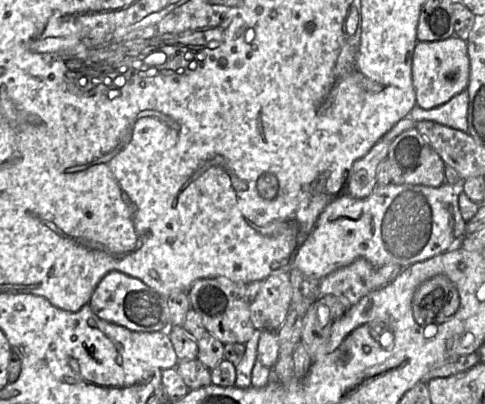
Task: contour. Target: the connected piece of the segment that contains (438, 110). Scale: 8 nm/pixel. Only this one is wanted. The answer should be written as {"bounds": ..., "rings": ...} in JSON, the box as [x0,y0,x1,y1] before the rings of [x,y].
{"bounds":[409,90,469,133],"rings":[[[465,90],[453,96],[445,104],[432,109],[425,110],[415,105],[409,117],[415,122],[429,120],[468,133],[468,105],[469,96]]]}

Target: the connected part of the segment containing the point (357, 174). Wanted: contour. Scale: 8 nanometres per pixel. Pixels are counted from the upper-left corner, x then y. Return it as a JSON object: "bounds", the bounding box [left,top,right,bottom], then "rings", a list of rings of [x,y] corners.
{"bounds":[347,140,391,199],"rings":[[[379,140],[368,153],[357,160],[349,173],[347,193],[356,199],[368,197],[377,185],[377,167],[387,158],[391,142]]]}

